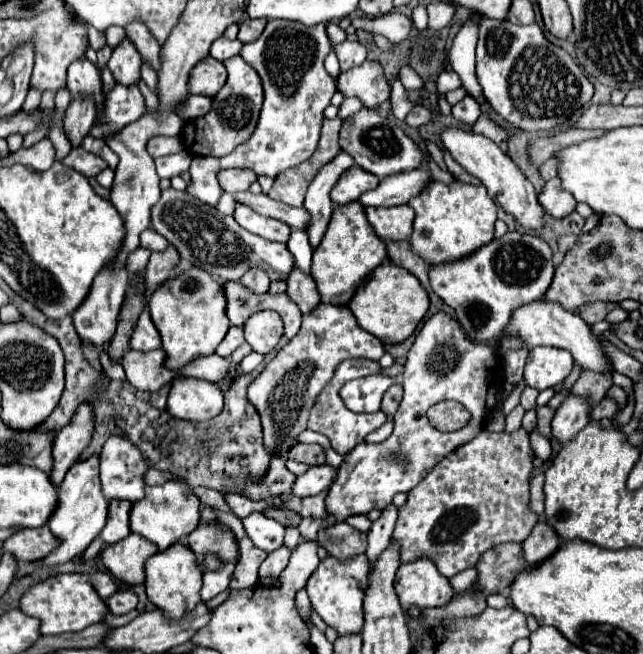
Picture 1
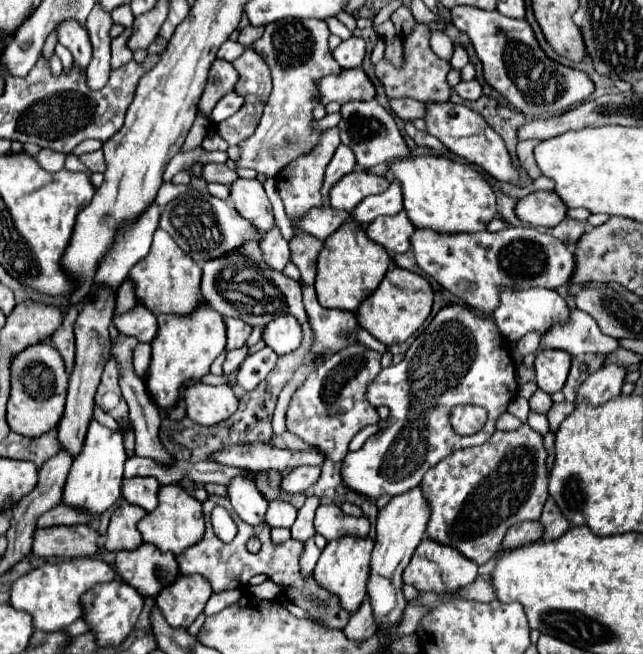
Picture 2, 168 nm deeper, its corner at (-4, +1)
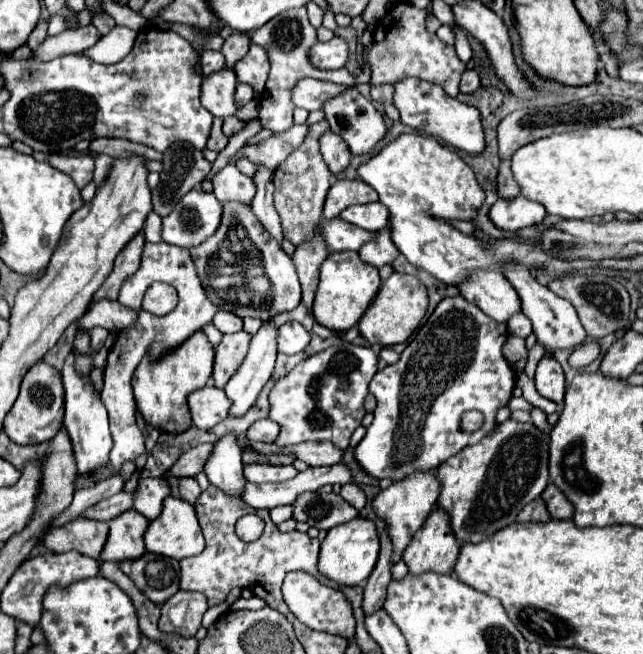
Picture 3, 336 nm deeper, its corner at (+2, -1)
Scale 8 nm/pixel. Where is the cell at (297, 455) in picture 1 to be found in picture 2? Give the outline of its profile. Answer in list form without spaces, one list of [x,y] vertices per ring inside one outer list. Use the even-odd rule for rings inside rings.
[[[284,432],[284,434],[272,434],[272,444],[278,446],[278,448],[290,448],[290,450],[304,450],[304,448],[310,448],[308,444],[304,444],[304,440],[300,440],[296,434],[292,432]]]

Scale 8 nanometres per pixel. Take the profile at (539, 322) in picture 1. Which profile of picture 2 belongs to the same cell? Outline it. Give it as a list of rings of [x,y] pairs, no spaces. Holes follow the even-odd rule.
[[[506,288],[500,292],[500,304],[492,312],[492,316],[502,336],[506,336],[510,342],[516,342],[530,330],[538,330],[542,334],[548,328],[552,328],[554,322],[564,322],[564,318],[568,316],[568,306],[554,290],[548,290],[548,288],[530,288],[530,290]]]

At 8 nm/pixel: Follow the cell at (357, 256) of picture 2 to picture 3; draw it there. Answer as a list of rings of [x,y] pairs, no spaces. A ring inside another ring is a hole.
[[[348,250],[344,254],[336,254],[336,252],[328,254],[328,258],[320,266],[320,284],[312,306],[316,322],[338,332],[350,330],[366,312],[378,288],[380,288],[378,270],[374,266],[368,266],[366,262],[360,262],[358,252]]]

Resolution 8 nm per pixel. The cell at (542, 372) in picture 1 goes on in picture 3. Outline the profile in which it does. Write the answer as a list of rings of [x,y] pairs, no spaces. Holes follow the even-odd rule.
[[[544,356],[538,362],[538,368],[536,368],[536,390],[538,390],[540,396],[562,404],[564,392],[566,392],[566,384],[564,384],[562,366],[558,364],[558,360],[554,356]]]

